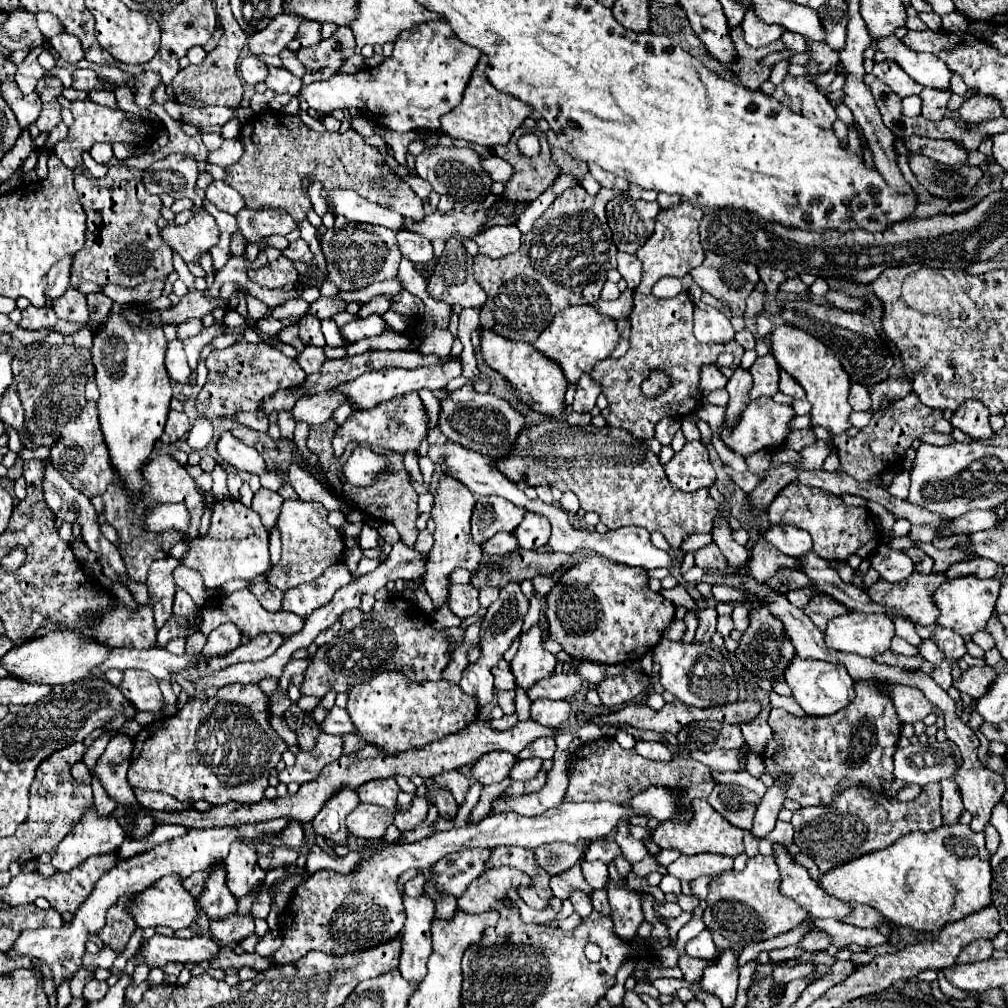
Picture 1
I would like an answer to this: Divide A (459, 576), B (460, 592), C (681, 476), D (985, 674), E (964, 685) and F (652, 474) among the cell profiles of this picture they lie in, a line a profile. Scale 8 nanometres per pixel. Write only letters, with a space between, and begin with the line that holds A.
A
B
C
D E
F

